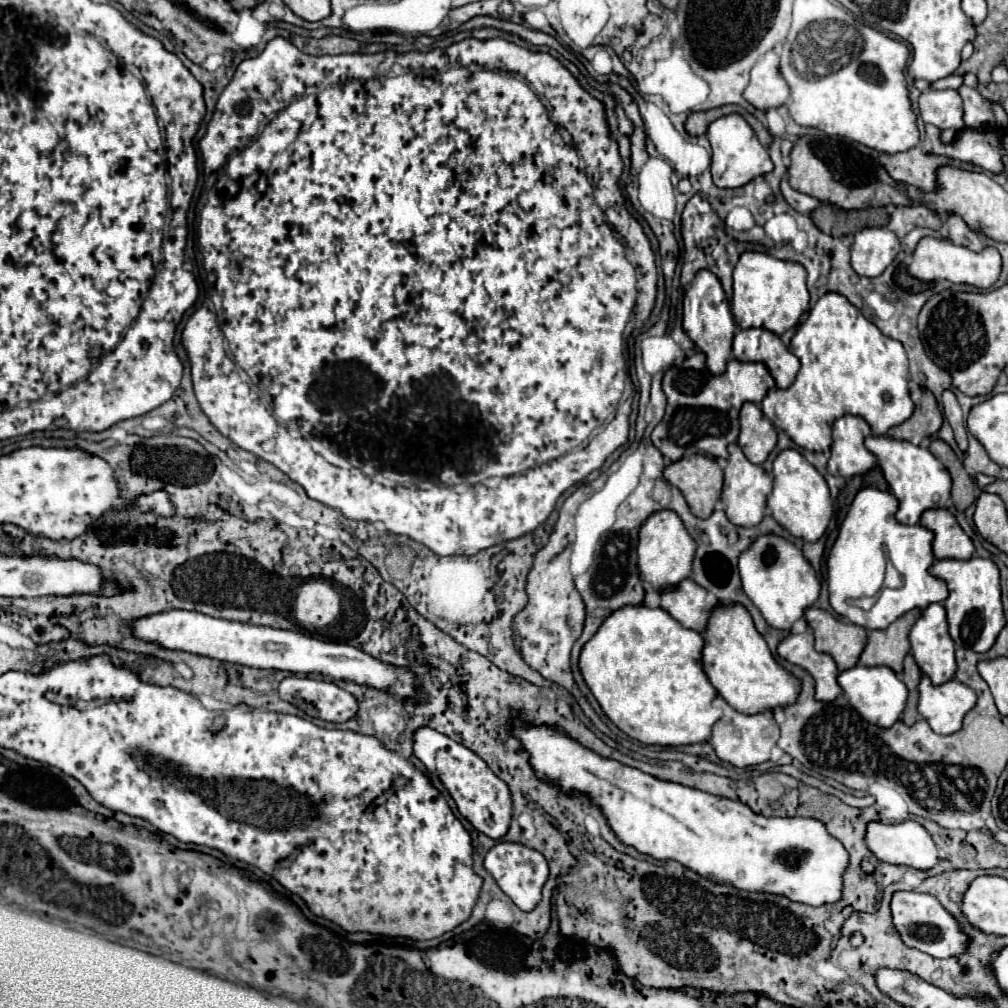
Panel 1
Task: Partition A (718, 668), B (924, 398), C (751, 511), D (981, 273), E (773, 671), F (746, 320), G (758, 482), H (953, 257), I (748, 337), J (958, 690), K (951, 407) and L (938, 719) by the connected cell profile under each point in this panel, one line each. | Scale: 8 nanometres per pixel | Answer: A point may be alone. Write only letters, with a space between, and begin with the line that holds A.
A E
B
C G
D H
F
I
J L
K

